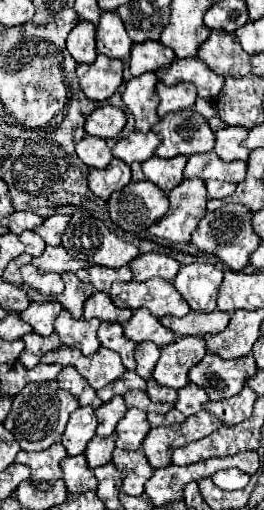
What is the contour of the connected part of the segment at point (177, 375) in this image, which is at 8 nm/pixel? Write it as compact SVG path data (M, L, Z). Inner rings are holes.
M179 338L171 346L161 348L161 358L157 360L157 366L153 370L153 378L161 386L169 386L173 390L179 390L187 384L187 372L191 366L203 360L207 354L203 338Z

